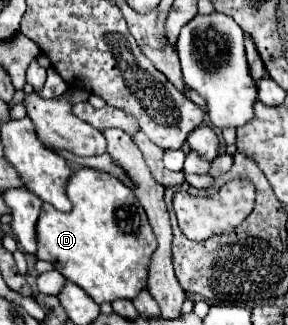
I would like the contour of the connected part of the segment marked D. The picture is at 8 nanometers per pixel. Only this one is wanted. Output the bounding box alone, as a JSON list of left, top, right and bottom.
[36,168,158,304]

